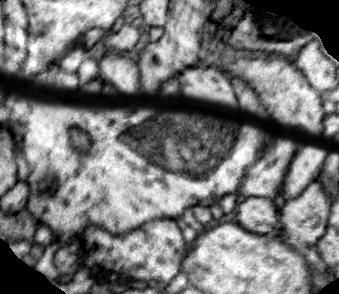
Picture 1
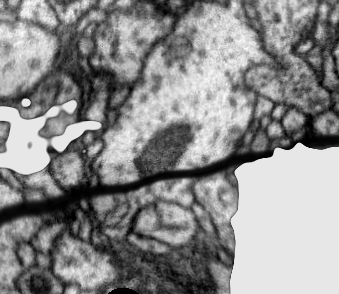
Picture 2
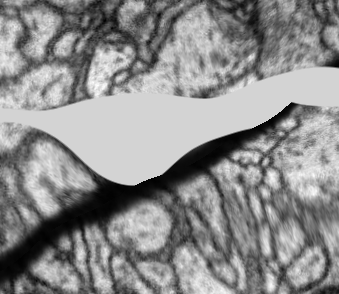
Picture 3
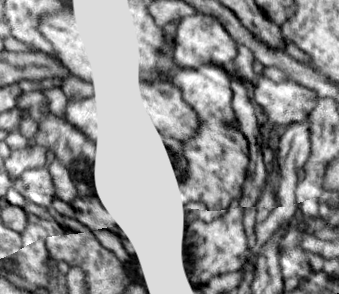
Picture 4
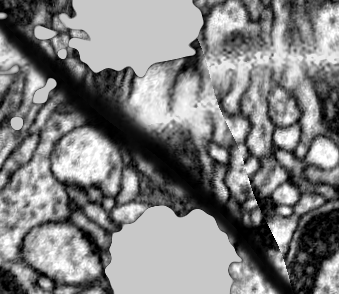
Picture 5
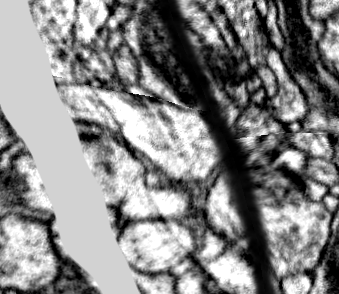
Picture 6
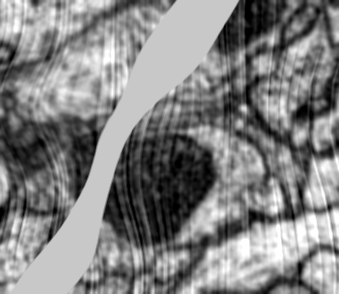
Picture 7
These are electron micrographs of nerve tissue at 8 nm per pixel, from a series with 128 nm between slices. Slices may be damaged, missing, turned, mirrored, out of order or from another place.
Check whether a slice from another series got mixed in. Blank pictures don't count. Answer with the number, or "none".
7

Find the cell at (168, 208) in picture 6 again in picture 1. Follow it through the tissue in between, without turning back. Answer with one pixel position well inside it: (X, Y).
(257, 214)

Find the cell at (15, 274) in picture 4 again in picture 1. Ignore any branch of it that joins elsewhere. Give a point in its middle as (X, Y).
(61, 11)

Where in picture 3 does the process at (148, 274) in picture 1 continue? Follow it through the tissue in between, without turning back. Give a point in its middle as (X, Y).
(136, 21)

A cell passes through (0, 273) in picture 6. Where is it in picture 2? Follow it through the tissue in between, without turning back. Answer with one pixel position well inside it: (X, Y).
(75, 261)

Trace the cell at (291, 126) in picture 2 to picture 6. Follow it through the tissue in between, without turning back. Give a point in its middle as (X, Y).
(289, 106)

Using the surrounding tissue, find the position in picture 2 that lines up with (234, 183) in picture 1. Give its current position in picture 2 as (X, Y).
(107, 170)

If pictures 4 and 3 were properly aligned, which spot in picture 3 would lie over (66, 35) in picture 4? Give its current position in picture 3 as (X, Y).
(197, 276)

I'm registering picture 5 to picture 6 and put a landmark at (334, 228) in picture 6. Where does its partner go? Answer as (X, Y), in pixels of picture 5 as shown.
(296, 236)

